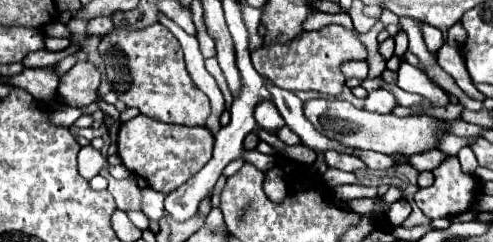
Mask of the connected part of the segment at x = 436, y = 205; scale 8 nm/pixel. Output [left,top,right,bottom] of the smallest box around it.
[414,156,476,218]

